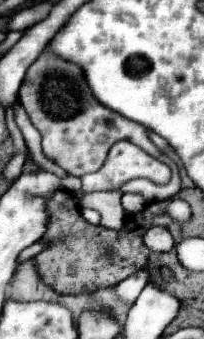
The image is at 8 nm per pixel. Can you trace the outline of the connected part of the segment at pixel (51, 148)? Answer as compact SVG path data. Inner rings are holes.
M45 49L43 55L29 67L29 71L23 79L23 85L19 89L19 97L21 97L23 107L27 109L31 123L39 129L39 133L43 137L45 155L51 157L55 163L59 163L69 175L81 177L85 173L97 171L107 159L107 147L111 147L115 141L131 141L137 147L141 147L145 153L153 155L155 159L159 159L171 167L171 181L165 185L157 185L149 179L131 179L121 189L84 195L83 207L97 209L101 213L101 217L105 217L107 205L119 203L123 193L141 193L149 201L167 201L179 193L181 179L179 179L177 165L151 143L145 127L141 127L135 121L125 119L123 115L117 115L115 111L109 111L107 107L97 103L95 97L91 95L91 89L87 87L79 67L75 67L67 61L61 61L49 49Z

